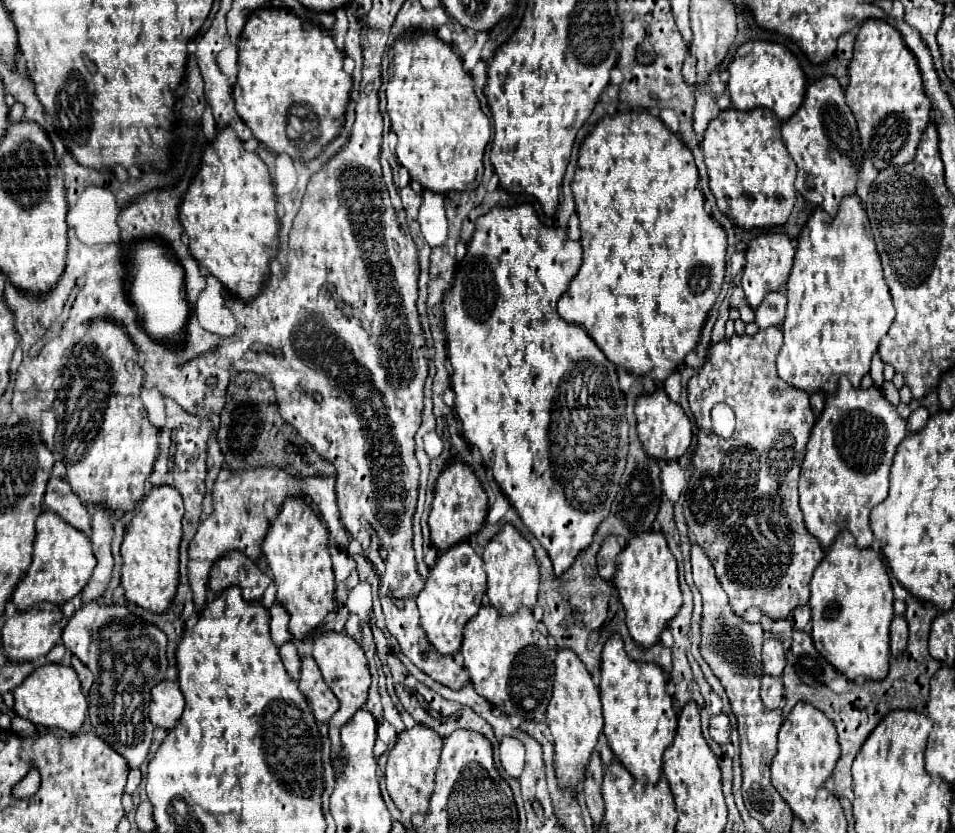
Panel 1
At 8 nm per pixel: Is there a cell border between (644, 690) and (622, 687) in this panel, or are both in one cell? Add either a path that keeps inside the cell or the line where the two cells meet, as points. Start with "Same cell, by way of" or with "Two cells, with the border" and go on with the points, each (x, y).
Same cell, by way of (631, 689)

